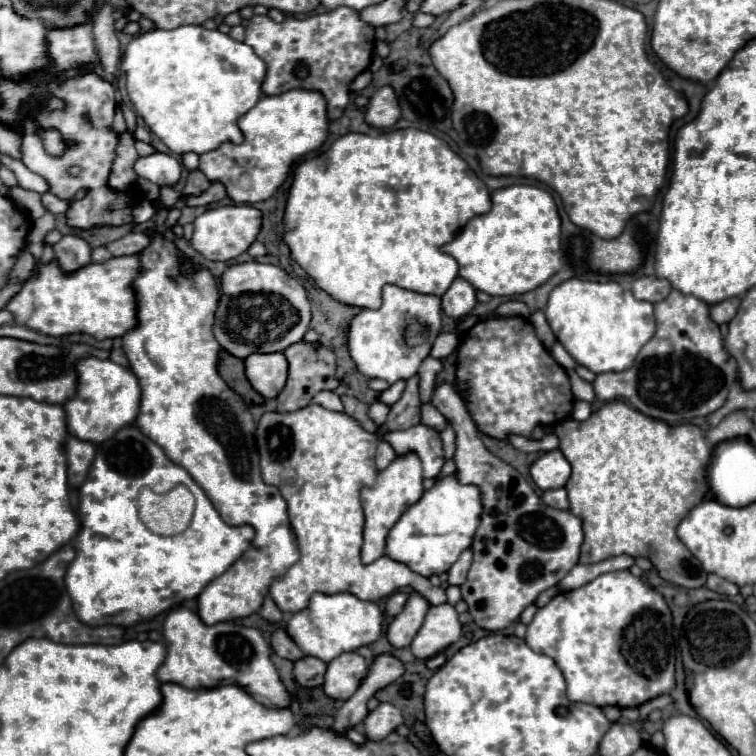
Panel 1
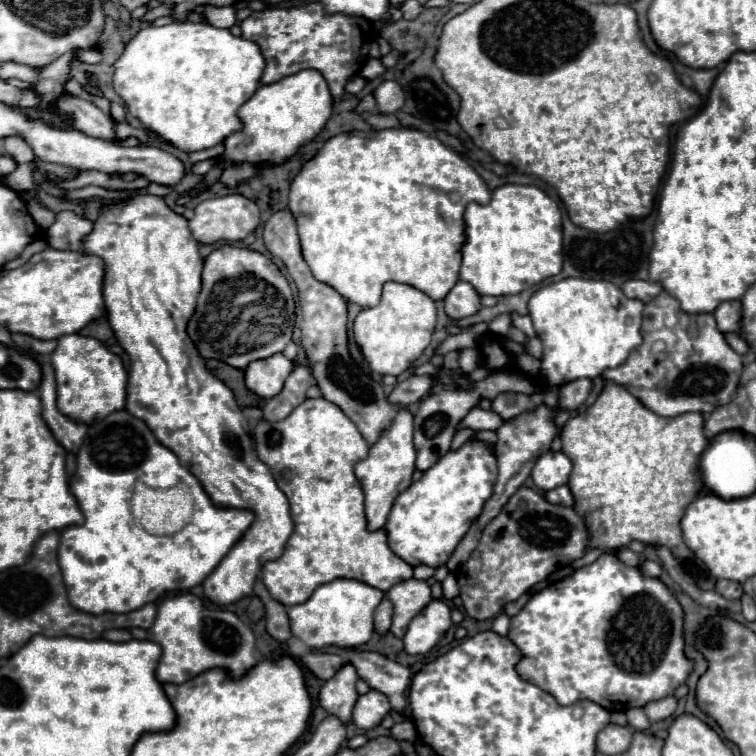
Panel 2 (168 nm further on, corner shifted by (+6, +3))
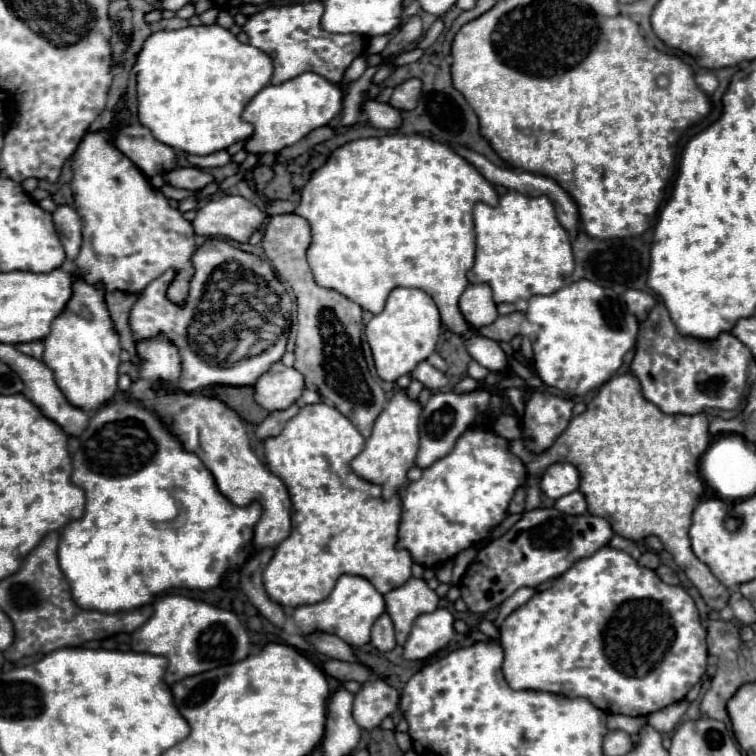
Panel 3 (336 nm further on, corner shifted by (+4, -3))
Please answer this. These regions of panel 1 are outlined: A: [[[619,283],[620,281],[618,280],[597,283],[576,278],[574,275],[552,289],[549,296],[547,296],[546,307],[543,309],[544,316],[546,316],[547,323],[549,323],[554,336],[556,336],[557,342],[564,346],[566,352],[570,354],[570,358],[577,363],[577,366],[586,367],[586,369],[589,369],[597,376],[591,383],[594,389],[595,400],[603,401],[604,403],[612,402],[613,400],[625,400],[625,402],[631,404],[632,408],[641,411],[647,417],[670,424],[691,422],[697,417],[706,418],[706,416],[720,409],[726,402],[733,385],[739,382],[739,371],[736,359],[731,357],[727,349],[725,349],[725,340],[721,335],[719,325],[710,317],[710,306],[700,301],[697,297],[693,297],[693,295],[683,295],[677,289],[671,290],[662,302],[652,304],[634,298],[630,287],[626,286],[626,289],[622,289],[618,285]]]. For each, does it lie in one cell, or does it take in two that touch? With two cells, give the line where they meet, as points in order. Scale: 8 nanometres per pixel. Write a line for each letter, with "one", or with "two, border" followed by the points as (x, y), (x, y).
A: two, border (653, 304), (653, 334), (640, 349), (631, 365), (623, 370), (601, 372), (597, 376)

